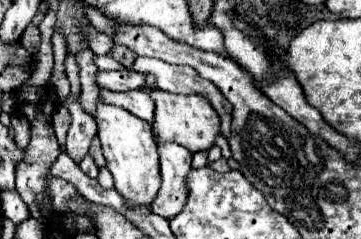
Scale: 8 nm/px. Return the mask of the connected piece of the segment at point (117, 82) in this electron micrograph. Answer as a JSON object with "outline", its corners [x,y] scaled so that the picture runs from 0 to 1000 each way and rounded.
{"outline":[[[330,293],[330,301],[269,301],[269,351],[280,368],[357,385],[357,377],[402,377],[402,318],[374,293]]]}

